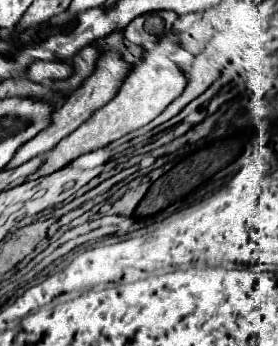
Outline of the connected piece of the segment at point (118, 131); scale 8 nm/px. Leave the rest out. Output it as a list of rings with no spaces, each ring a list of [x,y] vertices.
[[[176,32],[166,34],[156,46],[144,50],[144,60],[140,60],[134,66],[132,74],[128,74],[124,86],[116,92],[116,98],[112,98],[112,102],[108,102],[108,106],[102,106],[100,110],[96,110],[96,114],[92,114],[92,118],[88,118],[88,122],[84,122],[84,126],[78,126],[76,132],[64,136],[50,152],[46,152],[44,162],[40,164],[40,170],[36,170],[36,174],[30,174],[28,178],[24,178],[24,182],[36,180],[40,176],[48,176],[56,170],[62,170],[74,158],[78,158],[86,152],[92,152],[96,148],[104,148],[110,142],[118,140],[120,136],[134,132],[134,130],[146,126],[150,120],[154,120],[174,98],[178,98],[182,94],[182,90],[186,86],[184,74],[168,58],[174,50],[178,50]]]

